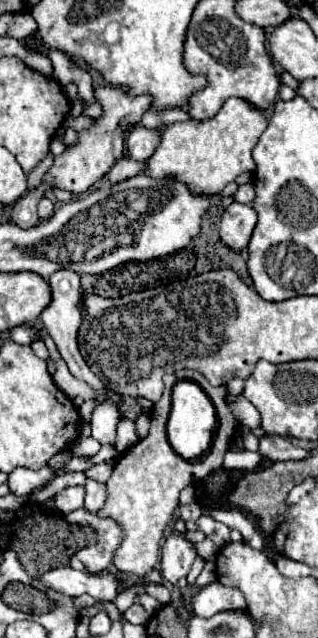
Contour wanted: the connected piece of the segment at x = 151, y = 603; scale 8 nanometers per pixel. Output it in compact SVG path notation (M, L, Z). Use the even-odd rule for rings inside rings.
M148 593L140 595L140 605L146 609L146 613L148 613L148 615L154 615L154 613L162 607L162 603L160 603L156 597L148 595Z

